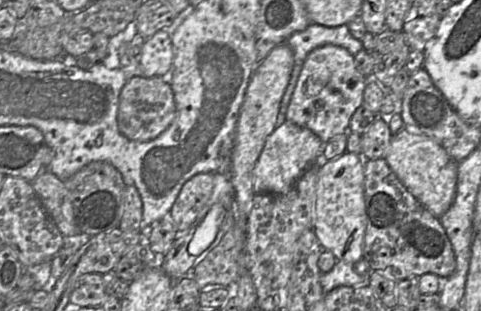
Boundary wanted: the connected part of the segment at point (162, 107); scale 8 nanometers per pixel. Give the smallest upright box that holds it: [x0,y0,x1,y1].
[118,76,175,142]

